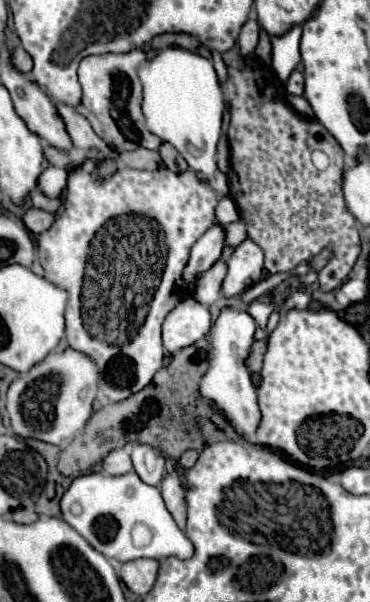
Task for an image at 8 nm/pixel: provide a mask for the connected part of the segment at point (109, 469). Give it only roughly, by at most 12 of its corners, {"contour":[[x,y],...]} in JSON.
{"contour":[[115,449],[103,459],[109,475],[133,471],[131,457],[123,449]]}

